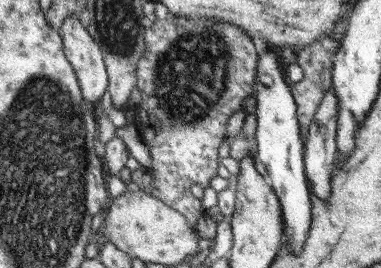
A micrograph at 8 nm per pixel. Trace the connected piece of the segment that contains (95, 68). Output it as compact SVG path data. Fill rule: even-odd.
M67 18L61 24L60 34L64 53L75 72L82 96L96 105L108 90L105 58L93 36L77 18Z

